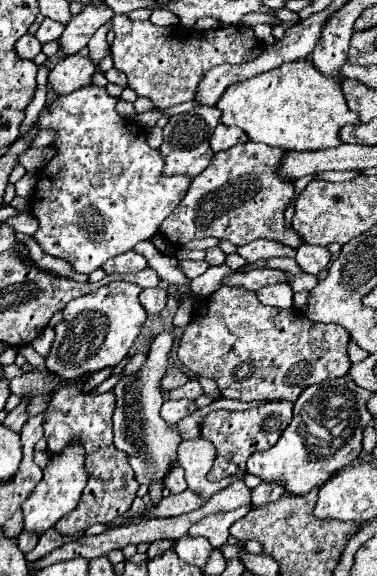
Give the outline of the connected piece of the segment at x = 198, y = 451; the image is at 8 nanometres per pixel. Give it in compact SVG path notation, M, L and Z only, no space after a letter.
M202 437L186 439L186 441L180 443L178 463L186 471L188 489L192 489L194 493L198 493L202 497L210 497L210 495L218 493L220 489L228 487L232 481L242 479L246 475L246 473L238 473L238 475L228 477L226 481L208 483L206 473L210 471L212 463L214 463L214 445L210 441L206 441L206 439L202 439Z

